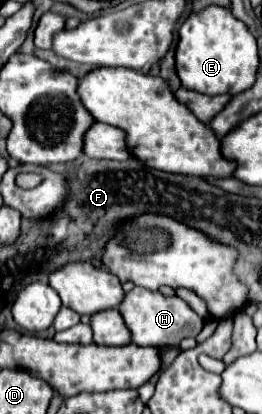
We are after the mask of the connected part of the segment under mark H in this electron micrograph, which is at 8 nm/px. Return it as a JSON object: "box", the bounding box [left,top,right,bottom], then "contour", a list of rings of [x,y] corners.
{"box":[120,287,204,347],"contour":[[[134,287],[130,293],[126,293],[120,305],[120,313],[126,321],[126,327],[132,331],[132,341],[142,347],[178,347],[182,339],[196,337],[204,327],[204,319],[192,311],[186,301],[176,295],[164,297],[160,291],[150,291],[144,287]]]}

